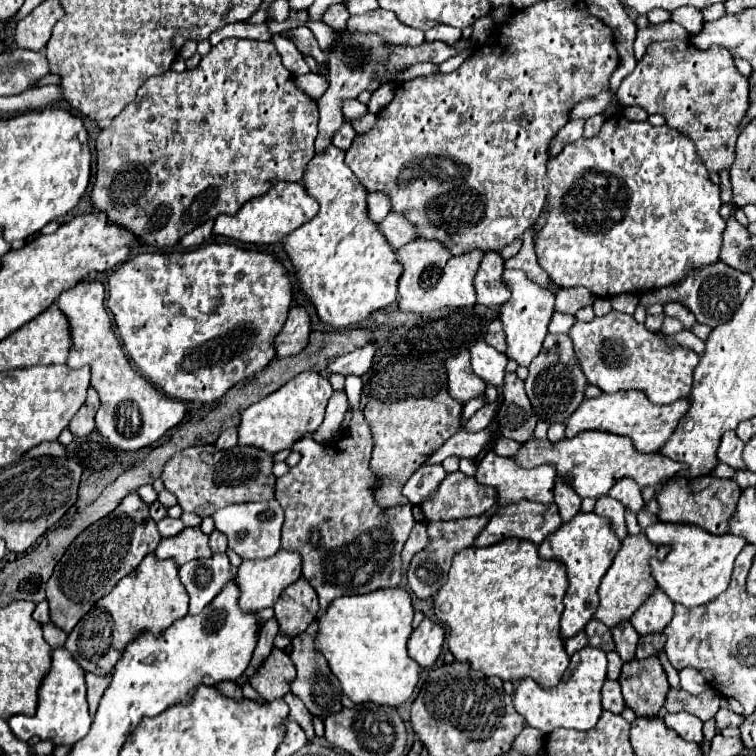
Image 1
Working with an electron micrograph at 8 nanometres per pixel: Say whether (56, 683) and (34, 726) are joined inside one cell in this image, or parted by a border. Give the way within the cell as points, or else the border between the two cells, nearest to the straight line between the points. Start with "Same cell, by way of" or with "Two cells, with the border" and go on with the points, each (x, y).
Same cell, by way of (45, 694), (41, 724)

